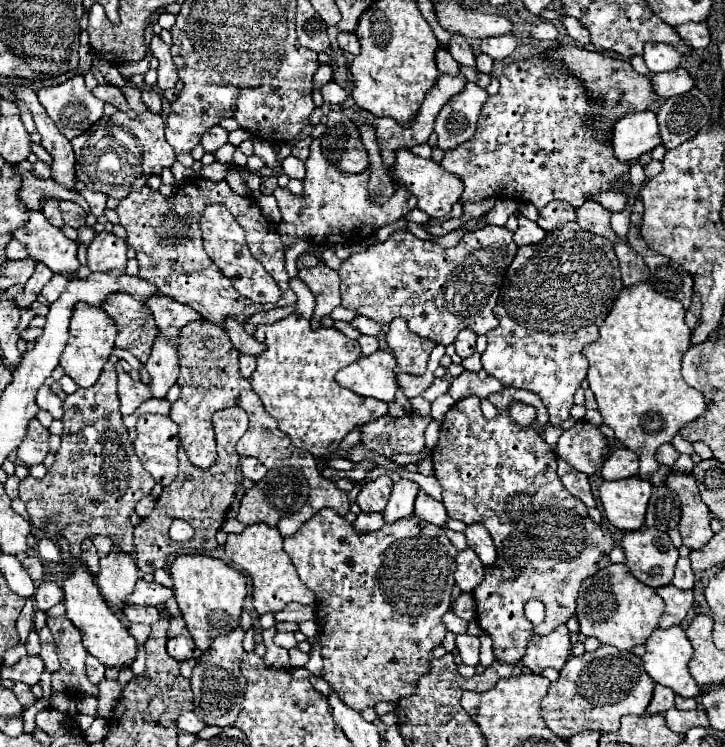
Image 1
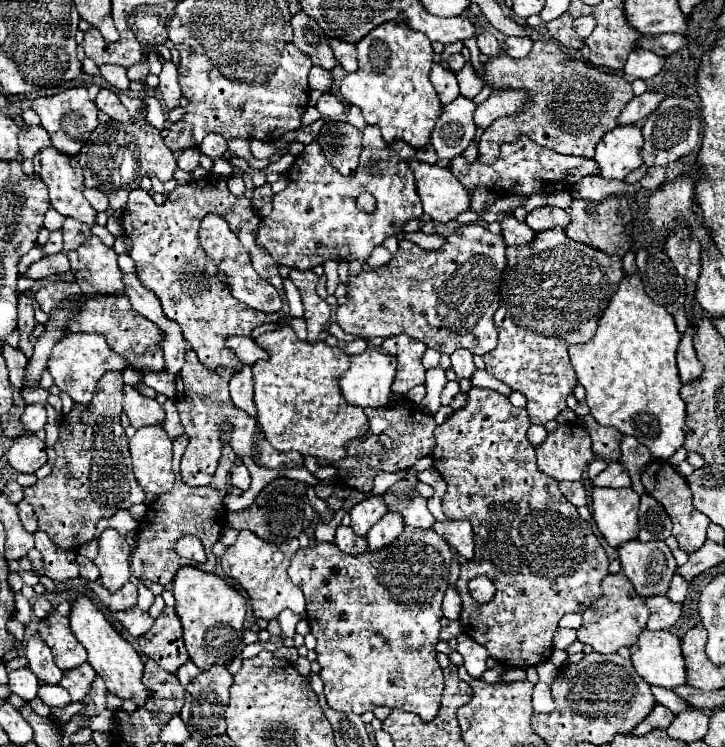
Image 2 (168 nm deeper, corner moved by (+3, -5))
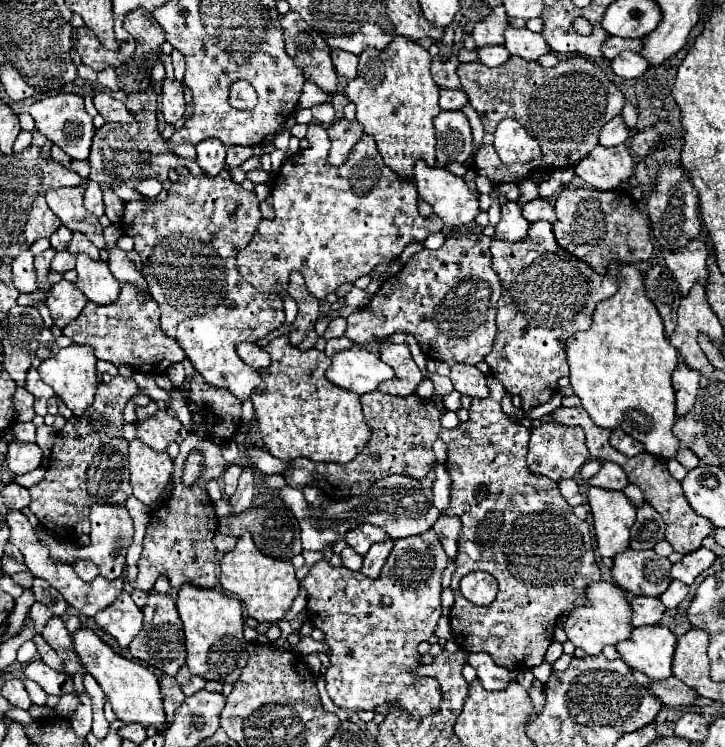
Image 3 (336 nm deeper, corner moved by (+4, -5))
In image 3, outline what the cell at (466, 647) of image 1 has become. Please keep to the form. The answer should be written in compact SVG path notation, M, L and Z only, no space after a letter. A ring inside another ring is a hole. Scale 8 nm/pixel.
M466 653L468 665L478 671L478 679L484 689L504 689L510 679L516 679L516 673L510 673L504 667L498 667L488 653Z

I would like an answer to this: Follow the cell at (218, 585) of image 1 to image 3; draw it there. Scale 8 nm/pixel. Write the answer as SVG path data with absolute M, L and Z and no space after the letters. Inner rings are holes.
M184 583L184 587L178 589L176 607L186 633L188 669L194 675L200 675L208 681L222 681L222 683L238 681L240 671L246 665L246 641L242 637L244 629L242 603L216 589L202 589L192 587L192 583Z

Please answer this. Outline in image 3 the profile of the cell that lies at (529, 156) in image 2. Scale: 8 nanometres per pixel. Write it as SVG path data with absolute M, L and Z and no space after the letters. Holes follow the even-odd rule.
M506 119L496 129L496 153L506 165L526 165L542 157L540 145L514 119Z

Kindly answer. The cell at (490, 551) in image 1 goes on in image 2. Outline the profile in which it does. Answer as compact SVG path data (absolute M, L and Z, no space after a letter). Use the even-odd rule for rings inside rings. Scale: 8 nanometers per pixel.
M461 519L461 521L435 521L433 525L435 533L439 533L453 549L457 549L459 555L473 559L475 543L473 543L473 529L471 523Z

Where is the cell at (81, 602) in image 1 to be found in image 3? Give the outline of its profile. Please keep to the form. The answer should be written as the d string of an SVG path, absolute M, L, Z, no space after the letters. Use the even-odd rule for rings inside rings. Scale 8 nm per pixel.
M80 627L78 631L74 631L72 639L74 639L74 649L80 657L80 663L100 683L102 691L110 699L110 705L112 705L116 717L122 719L124 723L140 723L144 727L154 725L154 727L158 727L158 731L162 731L164 709L162 709L162 697L160 697L160 689L158 689L158 677L152 671L144 669L140 663L118 655L108 643L104 643L88 627Z

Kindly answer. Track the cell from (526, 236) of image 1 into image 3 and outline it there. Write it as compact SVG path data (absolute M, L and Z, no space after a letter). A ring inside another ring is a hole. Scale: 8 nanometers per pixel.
M508 201L506 205L502 205L500 213L502 213L502 217L500 217L500 223L496 225L494 237L504 239L504 241L512 241L512 243L524 239L524 235L528 233L530 223L522 217L520 207L516 203Z

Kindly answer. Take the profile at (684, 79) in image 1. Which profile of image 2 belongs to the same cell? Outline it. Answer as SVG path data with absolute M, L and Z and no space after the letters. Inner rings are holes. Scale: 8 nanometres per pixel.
M645 91L639 97L633 97L625 109L621 111L621 115L617 117L617 125L637 125L639 121L643 121L651 111L657 109L657 105L663 101L663 93L655 93L655 91Z

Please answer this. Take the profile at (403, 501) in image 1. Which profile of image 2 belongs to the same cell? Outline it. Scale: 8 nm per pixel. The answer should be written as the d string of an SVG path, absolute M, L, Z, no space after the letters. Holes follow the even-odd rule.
M385 515L381 521L375 523L375 527L367 533L367 551L375 553L383 547L387 547L389 543L393 543L399 533L403 531L401 525L401 515Z

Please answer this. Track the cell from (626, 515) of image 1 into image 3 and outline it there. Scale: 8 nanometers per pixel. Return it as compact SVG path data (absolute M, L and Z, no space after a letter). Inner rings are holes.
M590 487L588 503L594 515L594 531L598 553L602 557L614 557L628 549L630 529L636 519L636 507L622 491L604 491Z

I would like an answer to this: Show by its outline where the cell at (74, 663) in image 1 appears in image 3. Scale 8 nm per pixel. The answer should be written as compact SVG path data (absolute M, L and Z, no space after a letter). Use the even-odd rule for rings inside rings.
M52 617L46 627L42 629L42 637L46 639L46 643L64 659L64 661L76 661L78 655L72 647L72 637L64 625L62 617Z

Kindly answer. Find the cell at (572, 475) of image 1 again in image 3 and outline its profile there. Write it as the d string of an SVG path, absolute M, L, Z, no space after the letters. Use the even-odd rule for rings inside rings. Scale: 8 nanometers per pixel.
M564 479L564 481L558 483L558 487L560 487L560 493L562 493L562 497L566 499L568 505L574 507L574 505L582 503L582 495L580 495L578 483L574 479Z

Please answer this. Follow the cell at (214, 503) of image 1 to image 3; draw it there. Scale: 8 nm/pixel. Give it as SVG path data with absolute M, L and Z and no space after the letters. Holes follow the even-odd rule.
M189 433L180 443L180 455L174 459L173 475L174 488L170 497L164 499L152 513L150 523L146 527L144 537L144 549L138 561L138 579L130 585L134 589L150 591L158 577L168 577L170 585L178 589L182 583L194 583L200 587L214 587L216 583L216 547L212 543L216 529L218 529L218 517L212 505L212 499L206 491L206 483L212 479L218 479L226 471L226 461L222 457L222 449L218 445L212 445L210 441L202 441L196 435ZM192 449L200 449L204 455L204 471L196 485L186 487L182 483L184 461Z

